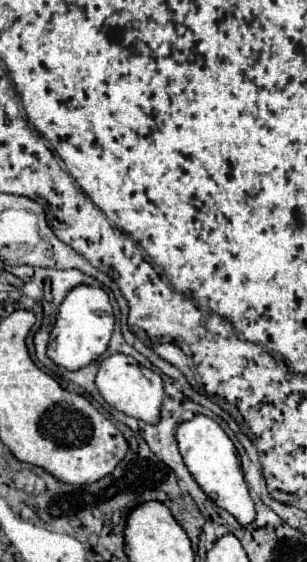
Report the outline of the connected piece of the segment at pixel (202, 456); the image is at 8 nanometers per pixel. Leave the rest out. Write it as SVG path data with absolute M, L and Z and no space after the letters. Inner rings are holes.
M197 413L193 419L183 421L177 427L175 437L177 437L179 453L189 469L189 473L199 483L199 487L205 491L205 495L217 507L231 513L241 525L249 525L255 519L255 505L253 505L253 499L251 499L249 489L243 479L237 449L233 445L233 441L227 437L227 433L219 427L219 423L213 421L211 417Z

